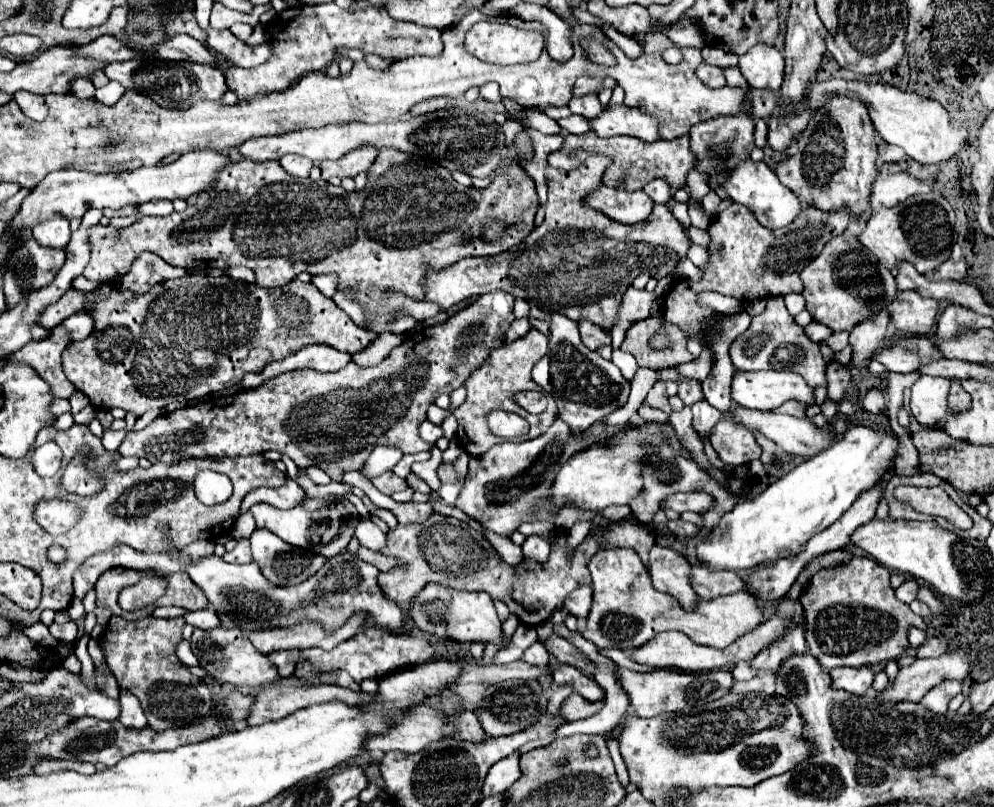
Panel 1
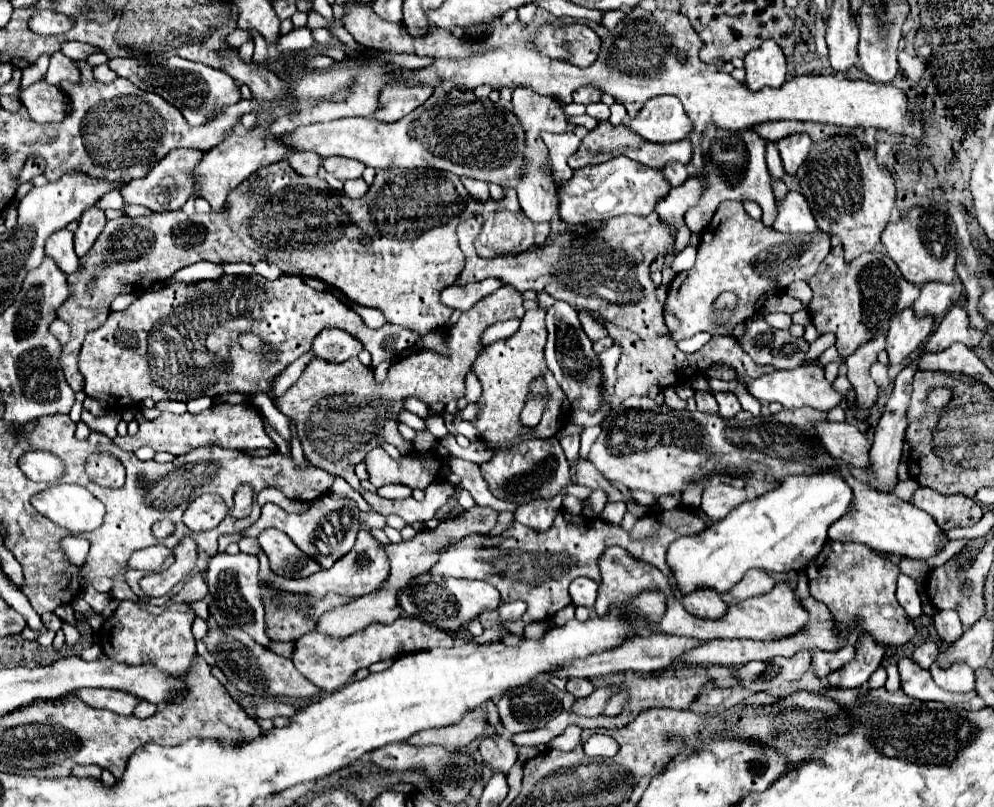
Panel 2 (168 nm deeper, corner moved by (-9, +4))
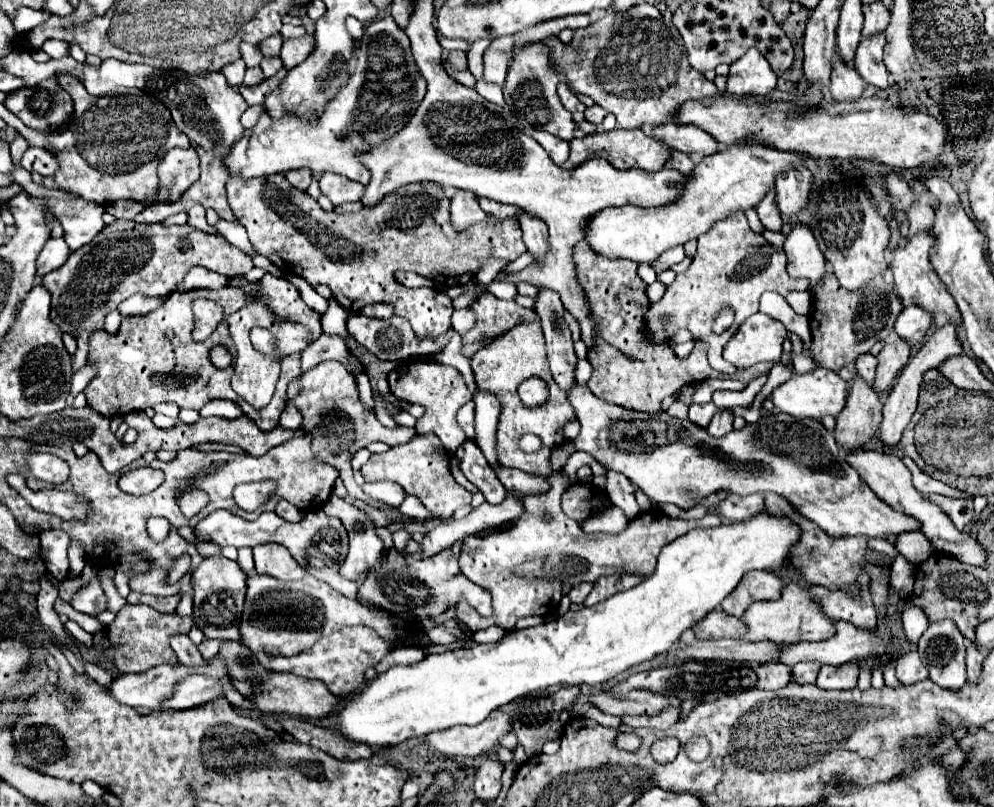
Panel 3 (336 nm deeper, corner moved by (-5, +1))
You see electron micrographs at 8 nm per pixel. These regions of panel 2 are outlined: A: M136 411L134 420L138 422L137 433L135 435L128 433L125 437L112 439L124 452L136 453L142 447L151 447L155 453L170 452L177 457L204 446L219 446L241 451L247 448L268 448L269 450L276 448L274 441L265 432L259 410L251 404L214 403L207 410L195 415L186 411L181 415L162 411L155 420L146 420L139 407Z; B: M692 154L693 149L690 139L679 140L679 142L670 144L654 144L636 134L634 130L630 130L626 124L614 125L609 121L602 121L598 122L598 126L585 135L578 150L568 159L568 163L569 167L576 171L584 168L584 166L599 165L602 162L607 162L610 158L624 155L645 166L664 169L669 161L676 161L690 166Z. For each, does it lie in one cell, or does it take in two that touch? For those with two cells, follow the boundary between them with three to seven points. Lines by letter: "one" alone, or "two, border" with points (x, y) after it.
A: one
B: one

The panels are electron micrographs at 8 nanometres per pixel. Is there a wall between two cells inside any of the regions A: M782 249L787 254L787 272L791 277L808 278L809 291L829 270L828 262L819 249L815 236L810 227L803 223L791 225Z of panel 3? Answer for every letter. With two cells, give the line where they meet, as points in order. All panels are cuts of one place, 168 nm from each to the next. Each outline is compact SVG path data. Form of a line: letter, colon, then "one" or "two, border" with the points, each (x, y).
A: one

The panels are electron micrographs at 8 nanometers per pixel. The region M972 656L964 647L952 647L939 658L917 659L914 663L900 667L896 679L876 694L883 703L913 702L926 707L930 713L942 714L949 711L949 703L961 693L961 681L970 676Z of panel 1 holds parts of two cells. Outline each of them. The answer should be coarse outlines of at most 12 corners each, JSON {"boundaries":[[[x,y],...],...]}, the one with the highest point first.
{"boundaries":[[[952,647],[900,667],[876,694],[883,703],[919,703],[946,680],[970,676],[972,656]],[[946,680],[920,699],[930,713],[949,711],[961,681]]]}

